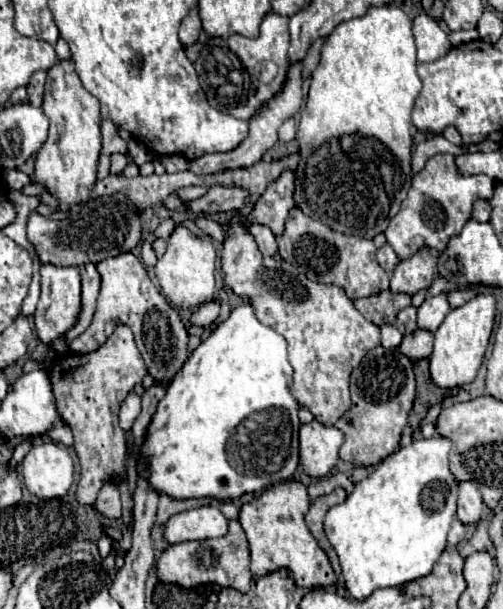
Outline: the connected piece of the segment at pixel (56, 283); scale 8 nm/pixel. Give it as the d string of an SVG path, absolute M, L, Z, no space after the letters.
M42 265L41 293L34 313L34 323L38 325L38 339L46 345L50 345L54 339L66 335L68 329L72 329L78 321L78 315L82 311L82 279L78 267L56 267L56 265Z

